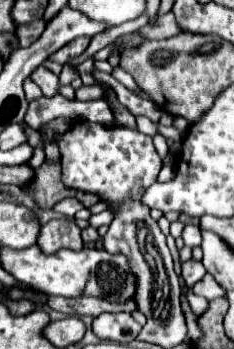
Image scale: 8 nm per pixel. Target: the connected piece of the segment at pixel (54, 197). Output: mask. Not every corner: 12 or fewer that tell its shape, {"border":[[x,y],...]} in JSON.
{"border":[[45,162],[35,170],[25,194],[41,208],[51,208],[67,196],[85,208],[101,196],[67,188],[61,164]]}

